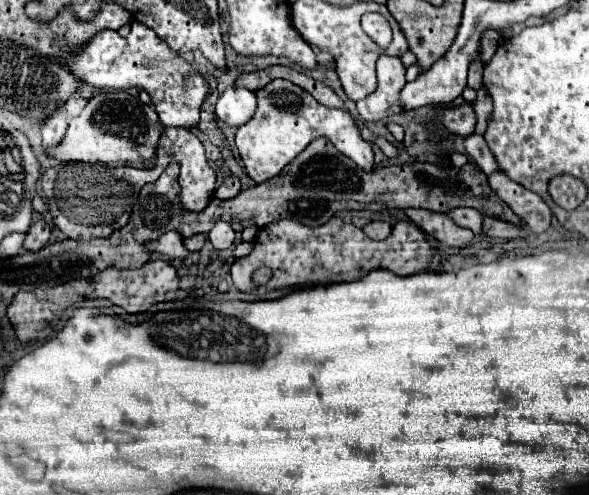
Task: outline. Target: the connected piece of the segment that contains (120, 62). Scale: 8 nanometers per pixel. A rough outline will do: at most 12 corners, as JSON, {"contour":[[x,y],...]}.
{"contour":[[139,21],[63,49],[93,89],[151,95],[161,123],[193,127],[205,79]]}

